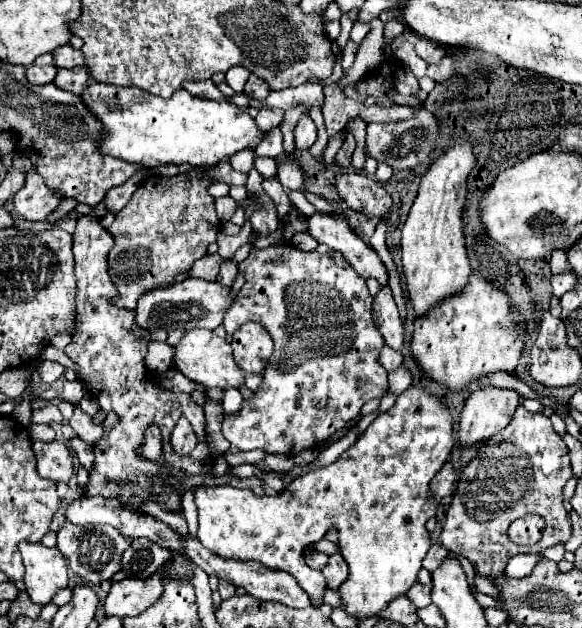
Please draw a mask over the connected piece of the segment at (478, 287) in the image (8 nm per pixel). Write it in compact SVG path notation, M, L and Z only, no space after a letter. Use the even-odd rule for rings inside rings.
M471 273L463 291L415 319L411 351L427 377L461 389L491 371L513 371L527 339L527 319L513 311L509 297L483 275Z

